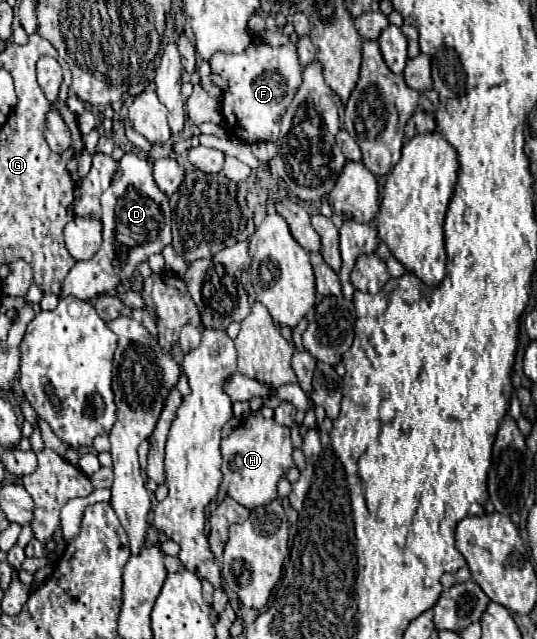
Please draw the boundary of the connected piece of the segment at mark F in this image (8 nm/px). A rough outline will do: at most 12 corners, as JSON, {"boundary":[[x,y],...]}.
{"boundary":[[294,43],[214,53],[226,131],[278,141],[302,83]]}

